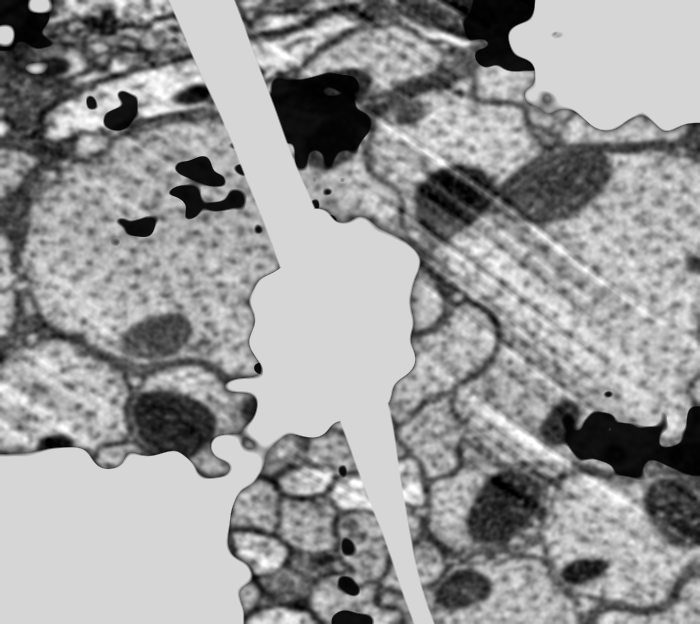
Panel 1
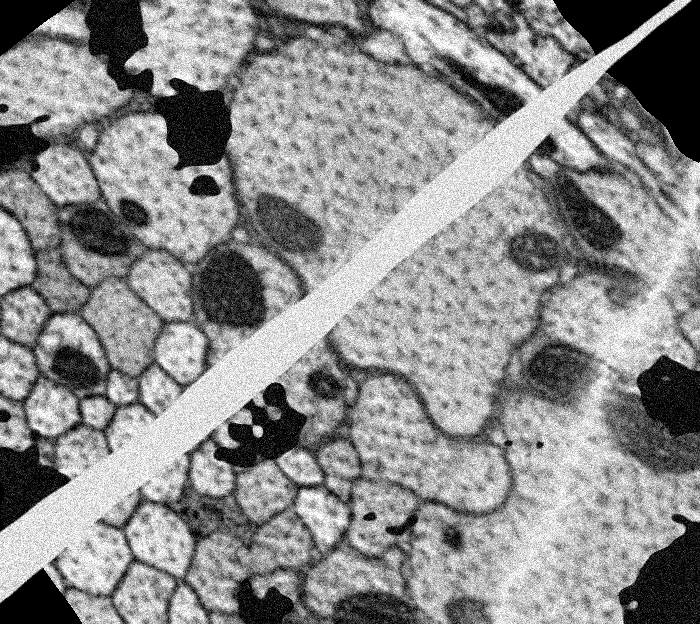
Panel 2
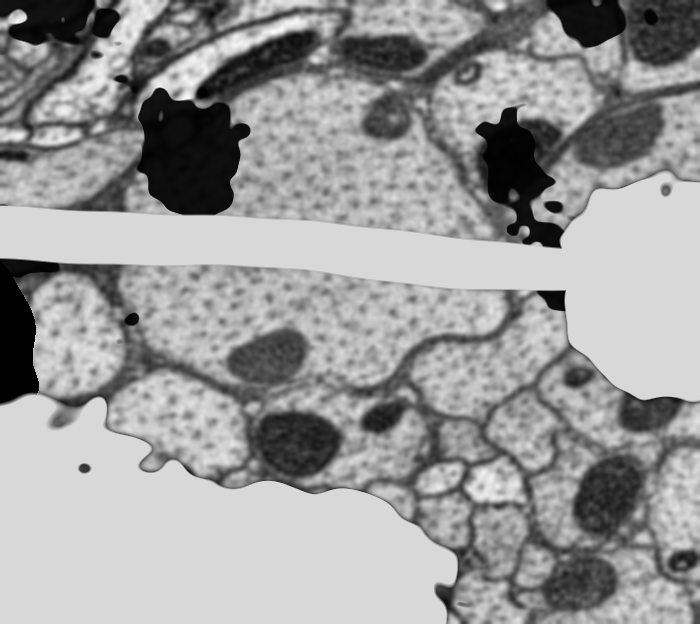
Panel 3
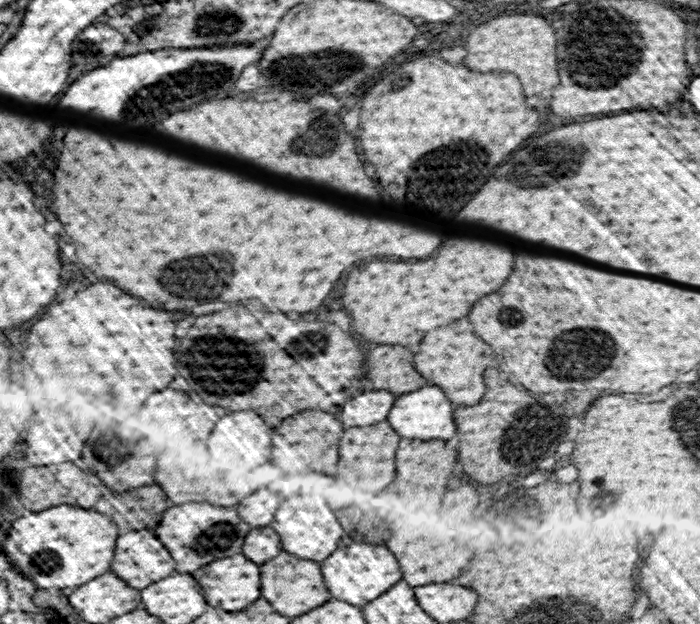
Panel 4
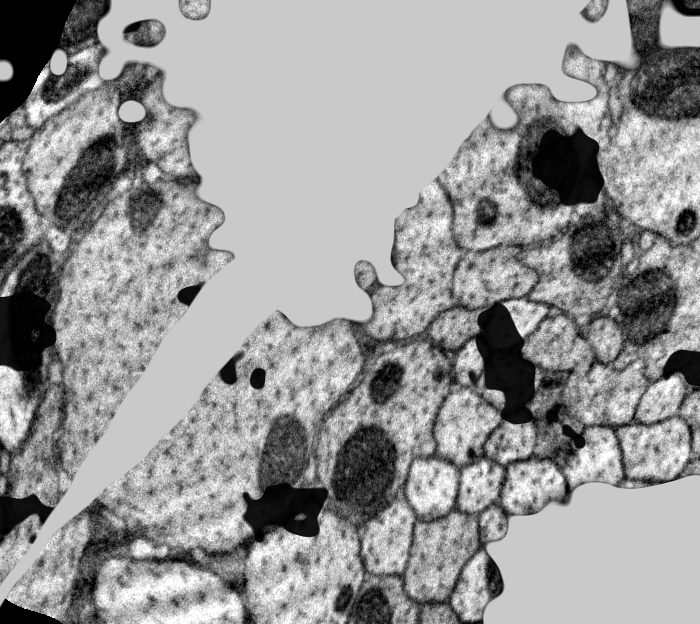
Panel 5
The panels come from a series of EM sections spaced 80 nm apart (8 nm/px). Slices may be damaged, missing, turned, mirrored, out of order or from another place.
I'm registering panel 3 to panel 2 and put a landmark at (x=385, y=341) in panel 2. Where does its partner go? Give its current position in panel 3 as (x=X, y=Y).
(x=390, y=337)

